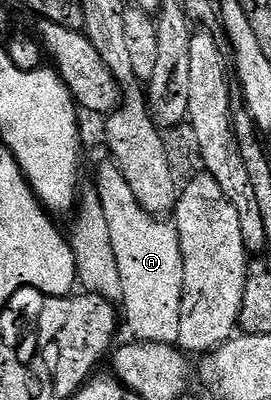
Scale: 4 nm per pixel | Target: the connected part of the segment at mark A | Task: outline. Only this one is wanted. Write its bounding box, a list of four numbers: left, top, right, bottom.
[95,162,183,345]

